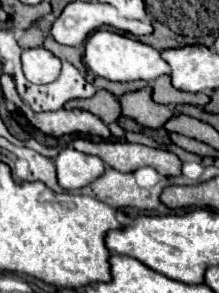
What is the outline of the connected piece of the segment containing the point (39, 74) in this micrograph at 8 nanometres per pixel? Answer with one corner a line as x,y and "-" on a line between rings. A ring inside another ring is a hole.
30,48
22,52
24,76
34,84
50,84
60,76
62,60
46,48

